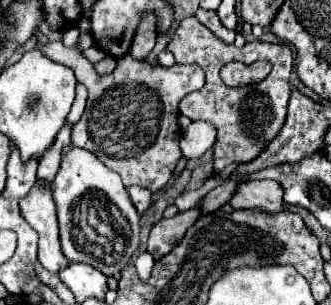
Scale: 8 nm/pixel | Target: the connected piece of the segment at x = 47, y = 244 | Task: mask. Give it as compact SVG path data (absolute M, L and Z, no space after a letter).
M37 180L31 192L19 200L19 208L23 218L39 234L41 266L55 274L61 268L67 268L69 260L63 256L59 246L59 226L57 226L57 210L53 200L53 186L43 180Z

